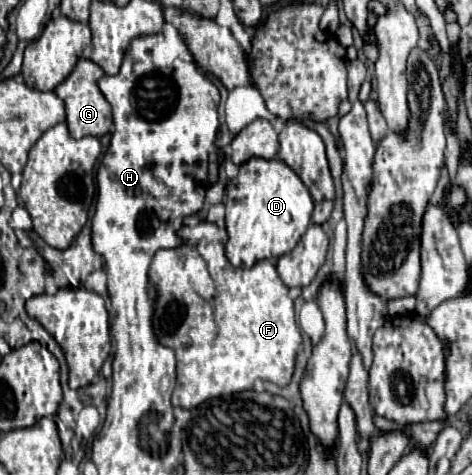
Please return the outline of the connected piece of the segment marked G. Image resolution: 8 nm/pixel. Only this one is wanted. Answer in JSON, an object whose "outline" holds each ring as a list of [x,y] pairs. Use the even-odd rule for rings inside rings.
{"outline":[[[81,57],[75,65],[75,69],[71,71],[71,75],[59,83],[55,87],[55,93],[65,101],[67,107],[67,125],[69,125],[69,133],[75,139],[81,139],[85,135],[93,135],[93,137],[101,137],[105,133],[111,131],[111,105],[107,103],[107,99],[103,97],[103,93],[97,87],[99,77],[103,77],[105,71],[95,65],[91,59]]]}

